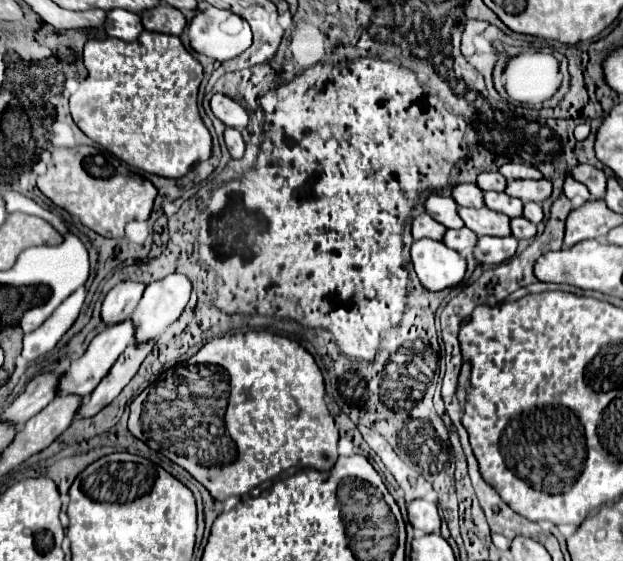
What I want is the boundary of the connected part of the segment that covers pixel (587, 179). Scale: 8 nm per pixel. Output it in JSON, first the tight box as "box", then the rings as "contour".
{"box":[572,164,606,198],"contour":[[[582,164],[582,166],[576,166],[572,170],[572,176],[590,190],[592,198],[602,198],[604,196],[604,192],[606,192],[606,176],[604,176],[602,170],[598,170],[594,166],[588,166],[588,164]]]}

